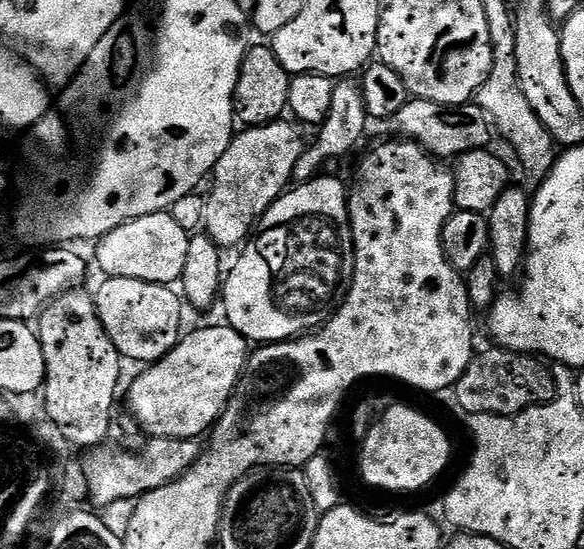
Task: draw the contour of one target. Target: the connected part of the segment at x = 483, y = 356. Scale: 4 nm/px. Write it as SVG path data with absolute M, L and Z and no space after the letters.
M490 346L487 352L479 351L470 361L468 370L452 389L454 400L466 414L492 414L493 416L518 416L524 410L551 404L558 395L554 373L539 357L528 352L510 352L501 346Z

